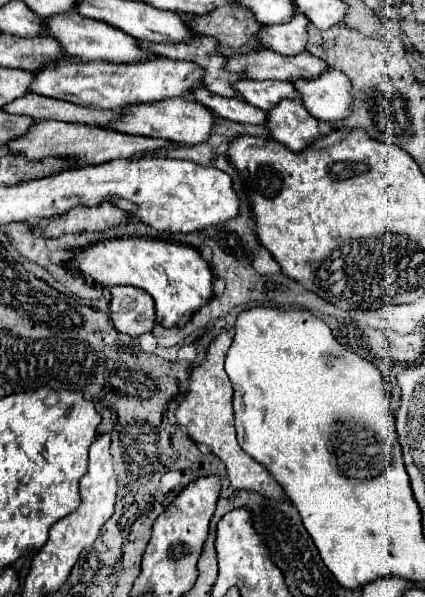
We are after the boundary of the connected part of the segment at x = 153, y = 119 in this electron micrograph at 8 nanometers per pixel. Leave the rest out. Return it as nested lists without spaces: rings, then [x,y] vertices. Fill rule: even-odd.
[[[168,99],[168,103],[152,103],[152,107],[128,107],[124,109],[124,115],[128,115],[128,119],[124,119],[124,123],[116,123],[116,127],[112,129],[130,135],[164,137],[182,145],[198,145],[208,141],[216,125],[216,115],[208,107],[192,99]]]

